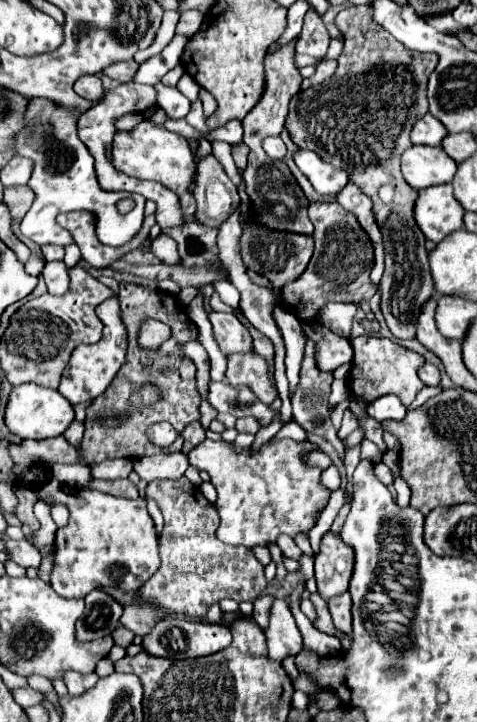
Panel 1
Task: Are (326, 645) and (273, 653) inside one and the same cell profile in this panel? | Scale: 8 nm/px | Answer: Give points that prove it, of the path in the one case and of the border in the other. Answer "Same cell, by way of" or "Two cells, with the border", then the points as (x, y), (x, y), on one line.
Two cells, with the border (289, 604), (292, 615), (301, 629), (300, 633), (302, 634), (305, 646)

